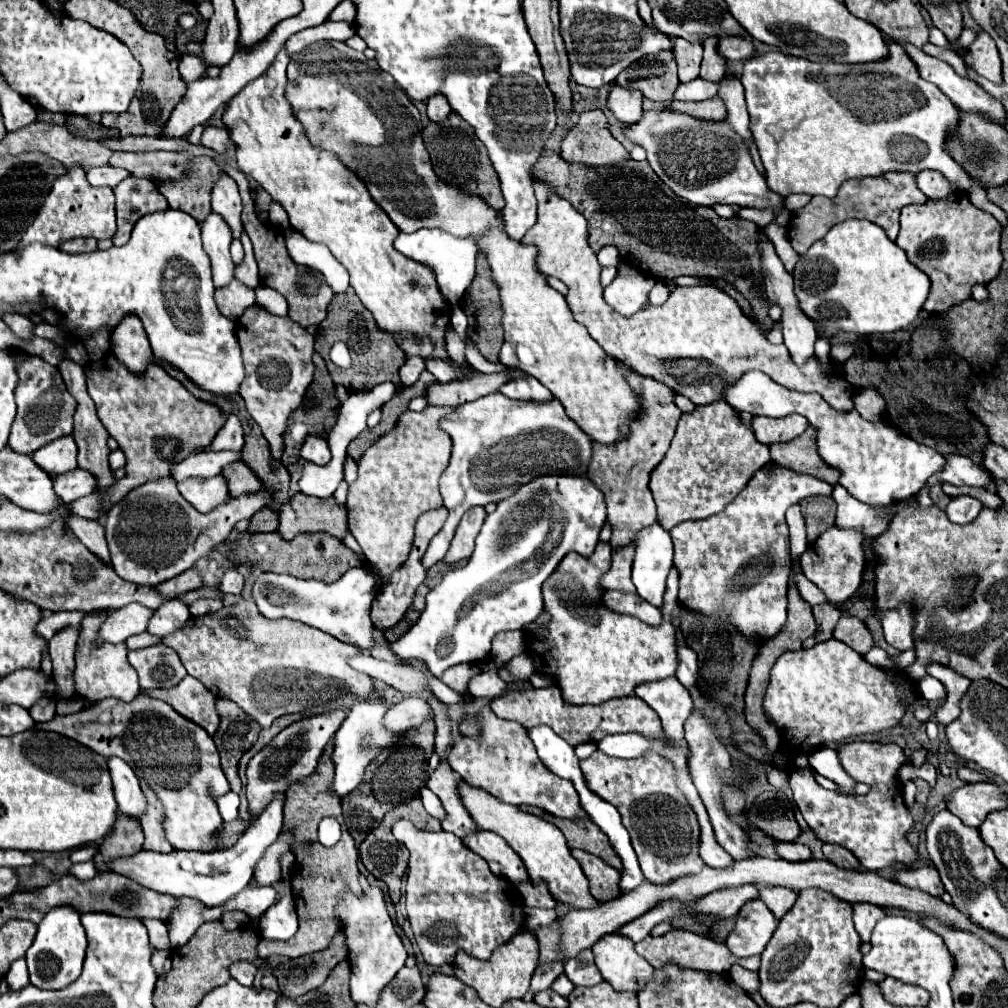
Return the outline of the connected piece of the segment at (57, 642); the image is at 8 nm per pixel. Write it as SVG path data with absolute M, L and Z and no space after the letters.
M68 627L56 633L50 641L50 659L52 659L52 679L58 687L56 691L56 701L66 701L76 697L74 689L74 655L76 655L76 645L78 645L78 631Z

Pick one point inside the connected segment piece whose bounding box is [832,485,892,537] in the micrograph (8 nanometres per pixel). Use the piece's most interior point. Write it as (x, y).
(874, 518)

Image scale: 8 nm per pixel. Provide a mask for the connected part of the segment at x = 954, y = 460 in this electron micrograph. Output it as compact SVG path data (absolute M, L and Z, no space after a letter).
M946 455L946 465L940 473L932 475L924 487L931 488L937 483L950 483L950 485L970 485L970 487L988 487L990 475L984 473L978 465L972 463L966 455Z

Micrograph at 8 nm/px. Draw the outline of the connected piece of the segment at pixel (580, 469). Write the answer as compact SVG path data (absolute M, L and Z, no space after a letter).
M500 391L480 397L476 401L464 403L460 407L454 407L452 413L444 415L440 419L440 429L444 429L452 437L452 457L448 469L440 477L440 493L444 497L444 507L448 509L448 519L444 527L434 535L430 541L430 547L426 555L422 557L424 569L434 567L444 559L444 555L450 549L454 531L462 519L462 515L474 507L474 505L486 505L490 501L498 503L506 497L510 497L514 487L524 485L532 481L538 475L586 475L586 467L590 463L592 455L592 439L580 431L580 427L566 415L564 407L558 403L558 399L550 403L528 403L528 401L516 401L508 399Z

